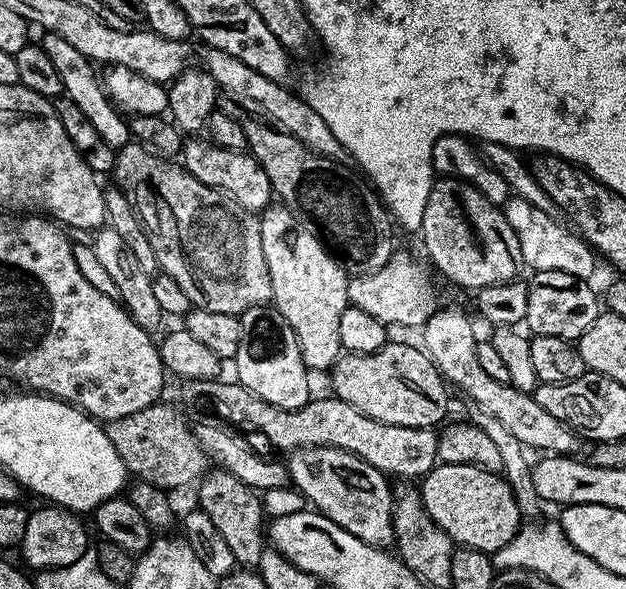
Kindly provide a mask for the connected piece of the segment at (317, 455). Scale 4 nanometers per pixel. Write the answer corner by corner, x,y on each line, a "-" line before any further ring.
306,447
293,449
287,458
288,476
294,489
301,494
317,513
328,517
338,527
350,531
358,539
377,547
393,544
392,494
389,478
379,473
370,463
358,459
350,451
334,447

